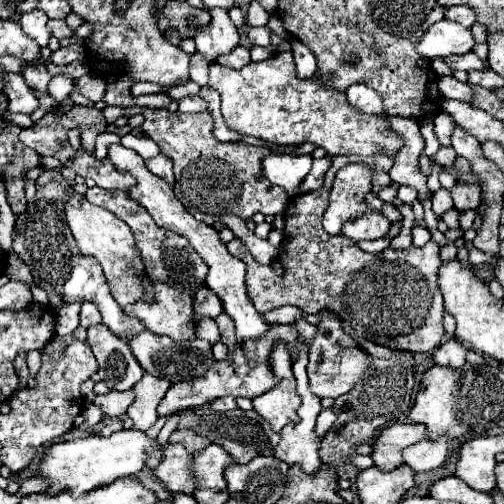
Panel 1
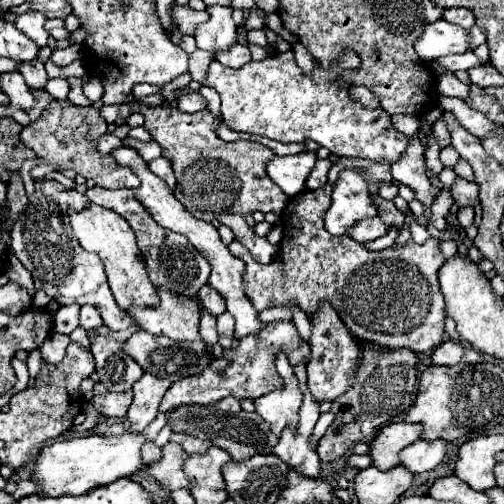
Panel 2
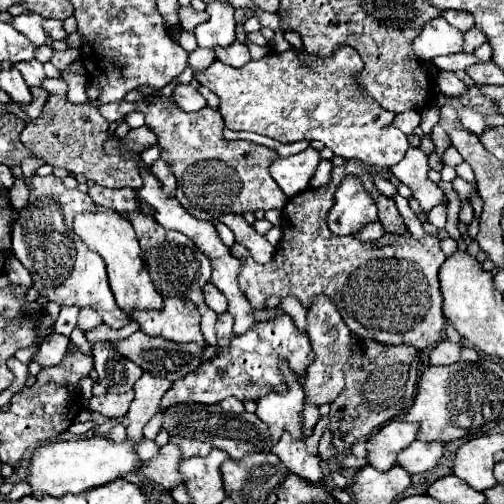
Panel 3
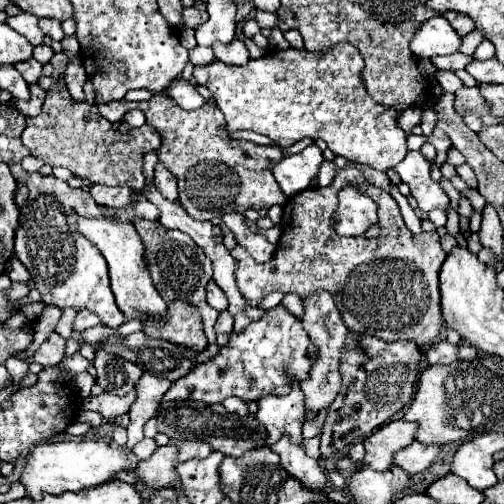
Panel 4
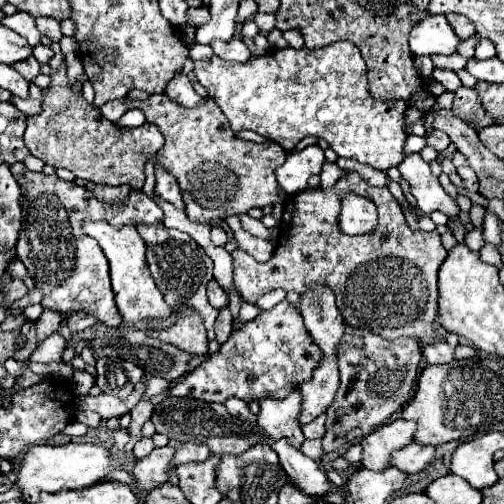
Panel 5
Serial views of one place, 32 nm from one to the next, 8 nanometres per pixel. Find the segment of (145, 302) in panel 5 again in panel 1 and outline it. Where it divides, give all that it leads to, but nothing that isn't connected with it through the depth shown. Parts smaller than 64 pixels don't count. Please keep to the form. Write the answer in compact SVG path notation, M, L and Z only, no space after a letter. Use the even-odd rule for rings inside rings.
M84 196L80 198L80 206L72 206L66 202L64 210L66 210L66 220L80 254L100 262L102 274L110 286L114 300L120 306L126 306L140 298L152 298L152 284L146 280L144 264L140 260L140 252L136 250L128 224L122 222L118 216L114 216L110 210L90 204Z

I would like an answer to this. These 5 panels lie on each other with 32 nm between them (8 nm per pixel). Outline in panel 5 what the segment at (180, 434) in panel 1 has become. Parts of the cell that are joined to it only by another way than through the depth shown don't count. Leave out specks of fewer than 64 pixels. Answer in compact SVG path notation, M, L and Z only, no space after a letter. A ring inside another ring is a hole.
M186 442L186 444L176 444L176 460L172 460L174 466L178 464L184 464L184 462L200 462L200 460L206 460L210 456L210 448L206 444L192 444L192 442Z

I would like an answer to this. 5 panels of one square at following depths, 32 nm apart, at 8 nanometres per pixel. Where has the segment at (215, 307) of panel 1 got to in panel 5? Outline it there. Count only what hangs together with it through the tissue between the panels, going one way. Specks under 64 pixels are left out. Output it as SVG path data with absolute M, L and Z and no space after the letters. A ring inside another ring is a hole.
M212 280L212 282L208 284L208 302L210 302L214 308L218 308L218 310L222 310L222 308L228 306L228 294L216 284L216 280Z

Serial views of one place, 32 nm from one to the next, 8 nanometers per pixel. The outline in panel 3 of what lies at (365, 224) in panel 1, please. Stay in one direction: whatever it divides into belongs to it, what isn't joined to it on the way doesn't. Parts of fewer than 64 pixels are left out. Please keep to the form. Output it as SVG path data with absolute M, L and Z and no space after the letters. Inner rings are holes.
M374 220L374 222L364 224L364 226L354 234L354 238L358 238L360 242L374 242L374 240L378 240L380 236L384 236L384 226L382 226L380 220Z

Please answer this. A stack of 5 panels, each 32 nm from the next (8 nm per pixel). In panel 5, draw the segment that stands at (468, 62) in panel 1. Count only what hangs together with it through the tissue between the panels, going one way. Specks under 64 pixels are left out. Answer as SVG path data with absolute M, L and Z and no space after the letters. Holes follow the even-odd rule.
M454 52L454 54L448 54L448 56L442 56L442 54L440 54L440 56L432 56L432 62L434 62L434 66L436 66L436 68L458 72L458 70L462 70L462 68L466 66L468 58L464 58L462 54Z

